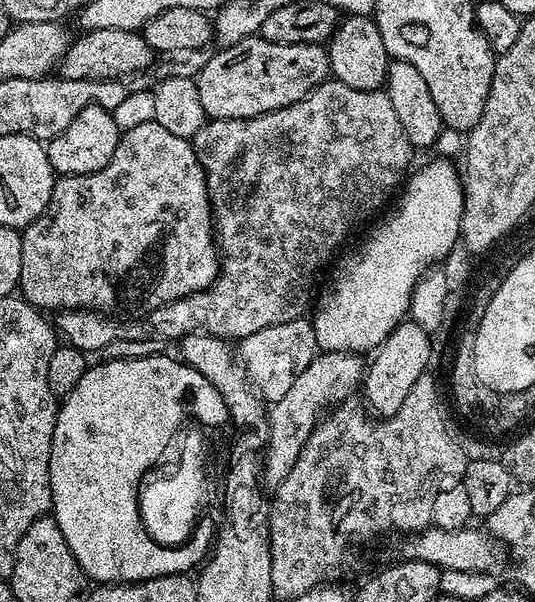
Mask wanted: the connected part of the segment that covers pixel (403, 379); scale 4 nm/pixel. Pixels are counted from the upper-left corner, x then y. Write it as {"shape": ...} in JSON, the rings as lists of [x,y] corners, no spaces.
{"shape":[[[401,321],[379,347],[375,348],[376,360],[367,364],[366,374],[362,379],[364,395],[368,398],[367,406],[377,411],[380,417],[393,415],[401,408],[402,401],[414,389],[414,381],[422,377],[429,370],[428,362],[432,359],[432,339],[429,328],[415,321]]]}

